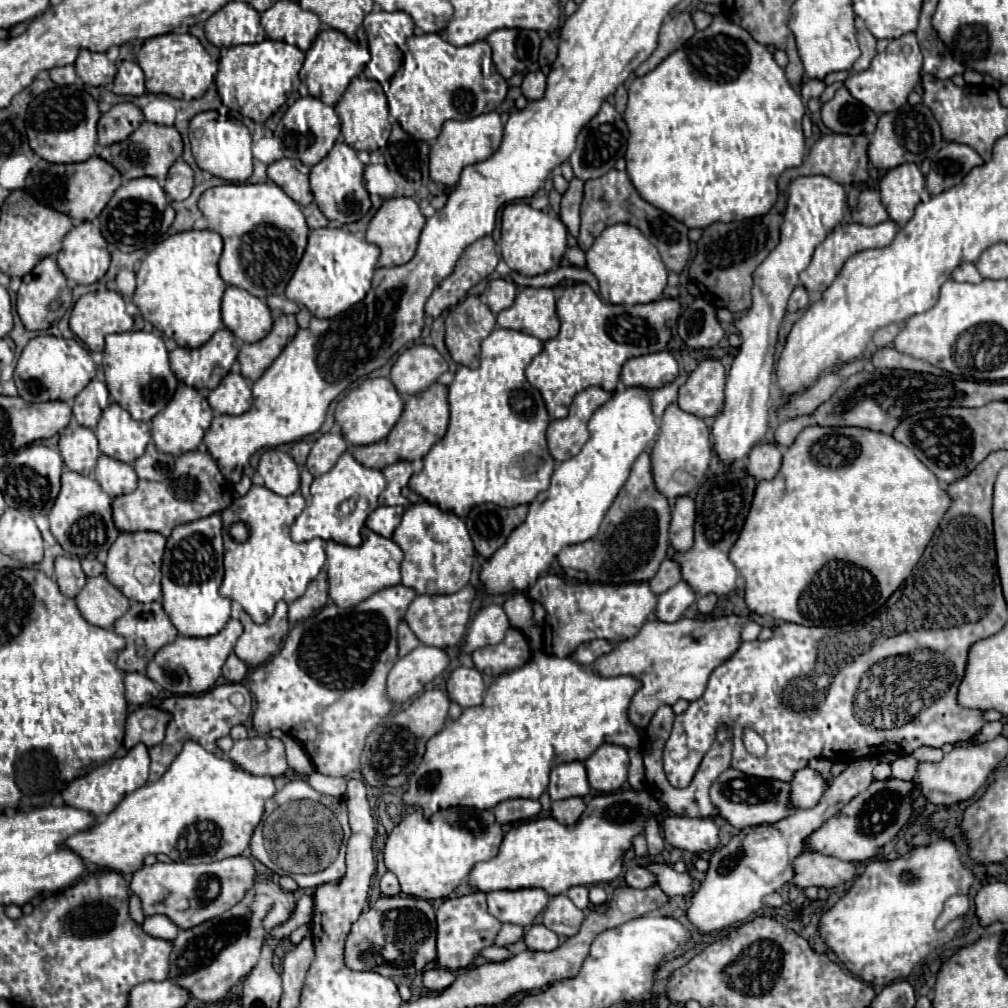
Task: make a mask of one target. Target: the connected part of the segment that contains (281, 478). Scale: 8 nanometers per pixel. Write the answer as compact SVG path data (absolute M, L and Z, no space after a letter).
M266 450L260 456L256 472L262 476L264 486L278 496L290 496L300 488L300 472L290 454L282 450Z

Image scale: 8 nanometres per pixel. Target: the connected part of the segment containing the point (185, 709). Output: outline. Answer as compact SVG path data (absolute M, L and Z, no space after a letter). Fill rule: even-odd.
M226 684L226 686L216 686L204 694L196 694L196 696L170 696L164 702L160 702L160 706L172 714L172 722L166 728L166 738L158 746L150 748L150 758L152 758L150 782L156 782L168 770L168 766L180 754L186 740L194 740L206 750L214 752L216 756L222 756L222 752L216 748L216 740L222 736L228 736L232 726L242 724L250 716L252 696L244 684ZM234 694L240 694L244 698L242 706L232 704L230 698Z

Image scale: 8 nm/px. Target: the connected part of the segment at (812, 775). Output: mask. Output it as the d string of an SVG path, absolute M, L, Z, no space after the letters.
M802 768L790 782L790 802L794 808L812 808L826 792L826 780L812 768Z

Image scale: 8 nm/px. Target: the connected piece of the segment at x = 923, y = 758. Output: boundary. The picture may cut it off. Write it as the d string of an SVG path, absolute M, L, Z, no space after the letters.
M922 746L922 750L914 750L912 756L914 756L918 762L940 762L942 750L940 750L940 748L934 750L934 748L930 748L930 746Z

